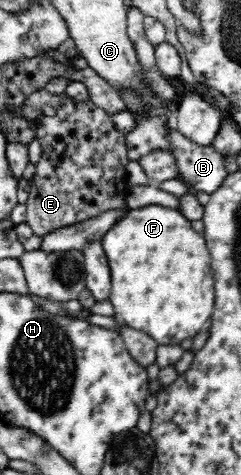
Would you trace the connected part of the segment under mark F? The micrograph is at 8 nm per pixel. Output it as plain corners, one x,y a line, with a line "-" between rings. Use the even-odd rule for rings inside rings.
161,205
130,208
102,241
111,273
109,299
118,322
145,332
158,345
179,345
209,326
215,301
210,252
183,213

